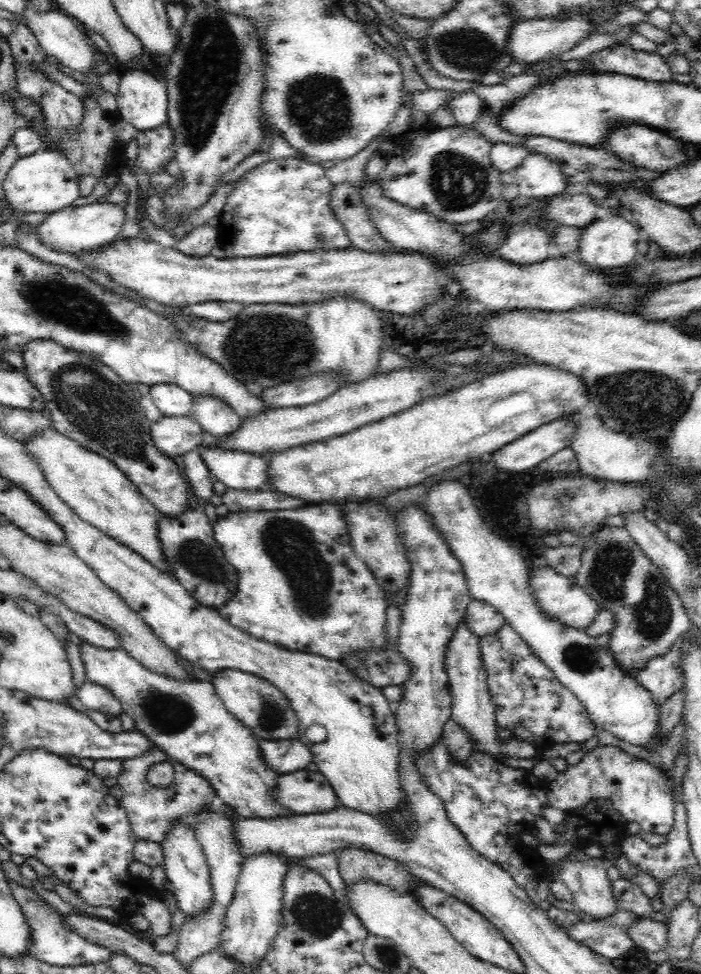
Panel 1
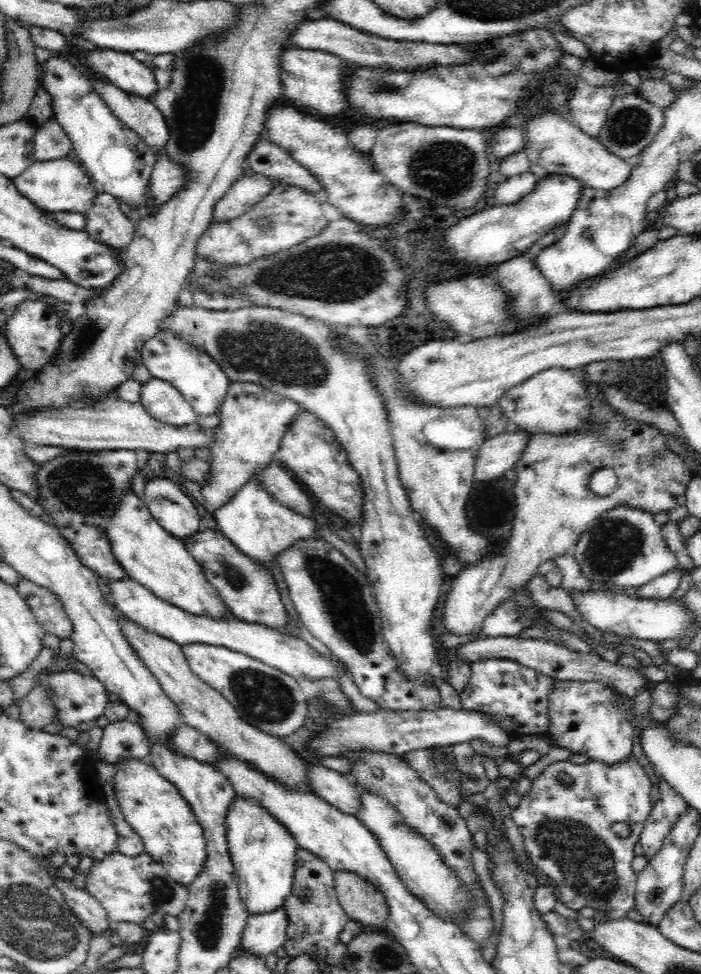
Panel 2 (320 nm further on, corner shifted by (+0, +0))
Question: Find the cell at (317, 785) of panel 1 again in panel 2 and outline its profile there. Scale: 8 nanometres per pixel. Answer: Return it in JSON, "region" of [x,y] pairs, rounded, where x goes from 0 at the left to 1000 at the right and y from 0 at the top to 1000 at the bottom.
{"region":[[[452,783],[438,791],[438,798],[452,818],[491,836],[509,836],[515,826],[515,812],[499,797]]]}

